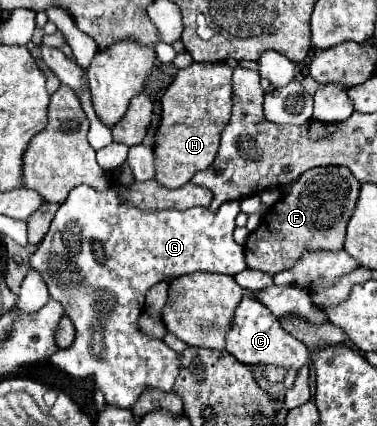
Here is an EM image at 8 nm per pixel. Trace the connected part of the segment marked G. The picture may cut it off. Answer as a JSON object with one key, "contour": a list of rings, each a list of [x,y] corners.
{"contour":[[[89,186],[73,188],[29,260],[31,268],[35,268],[45,280],[51,298],[61,302],[65,316],[69,316],[75,326],[73,344],[65,350],[57,350],[51,356],[51,362],[75,378],[93,378],[95,386],[105,394],[105,400],[119,408],[133,406],[145,388],[171,392],[179,374],[179,354],[163,340],[151,338],[139,328],[145,292],[157,282],[191,272],[215,272],[227,276],[243,272],[247,268],[245,250],[233,240],[235,218],[241,212],[239,204],[239,200],[225,202],[217,212],[211,212],[205,206],[193,206],[189,210],[141,212],[123,204],[113,188],[105,192],[97,192]]]}

